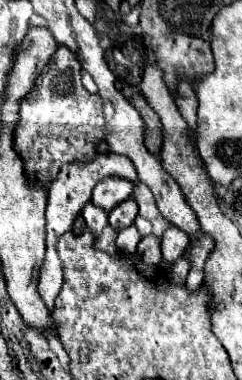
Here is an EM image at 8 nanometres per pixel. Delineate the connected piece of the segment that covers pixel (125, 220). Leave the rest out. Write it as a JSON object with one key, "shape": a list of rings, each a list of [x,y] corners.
{"shape":[[[126,199],[122,201],[116,209],[112,209],[108,213],[108,223],[112,229],[116,231],[122,231],[126,227],[130,227],[134,223],[134,217],[138,215],[138,205],[134,199]]]}

